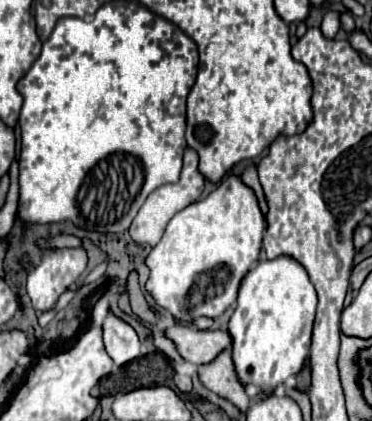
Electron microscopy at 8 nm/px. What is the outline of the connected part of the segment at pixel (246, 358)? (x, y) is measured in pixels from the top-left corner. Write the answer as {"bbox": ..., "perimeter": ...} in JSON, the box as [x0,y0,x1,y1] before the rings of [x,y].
{"bbox":[228,255,316,393],"perimeter":[[[288,255],[262,259],[244,275],[238,289],[236,309],[228,321],[232,361],[238,379],[244,385],[266,385],[264,393],[272,393],[292,373],[302,369],[310,351],[316,301],[316,289],[306,269]]]}

